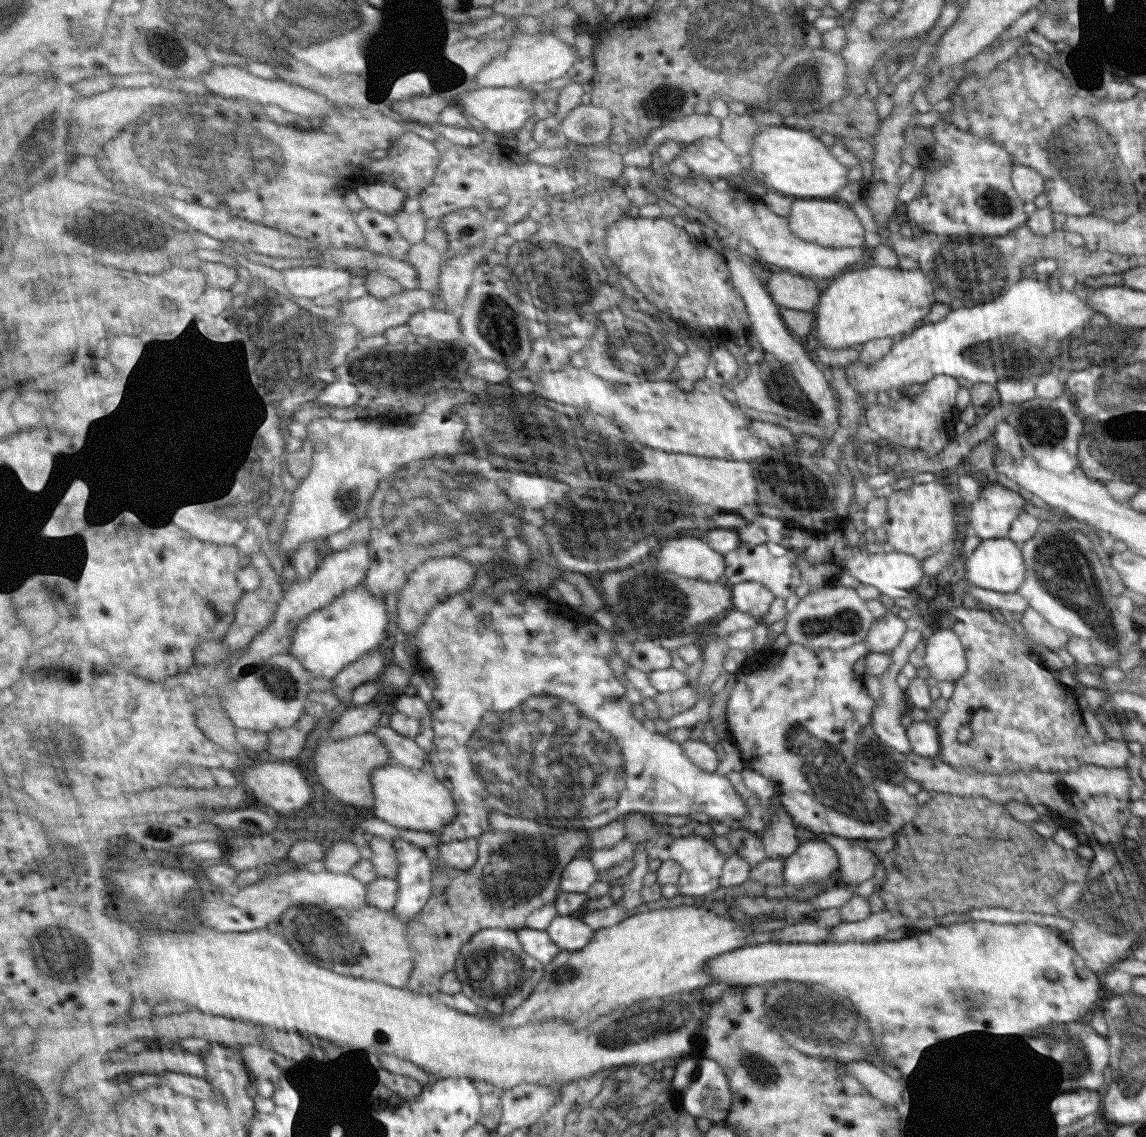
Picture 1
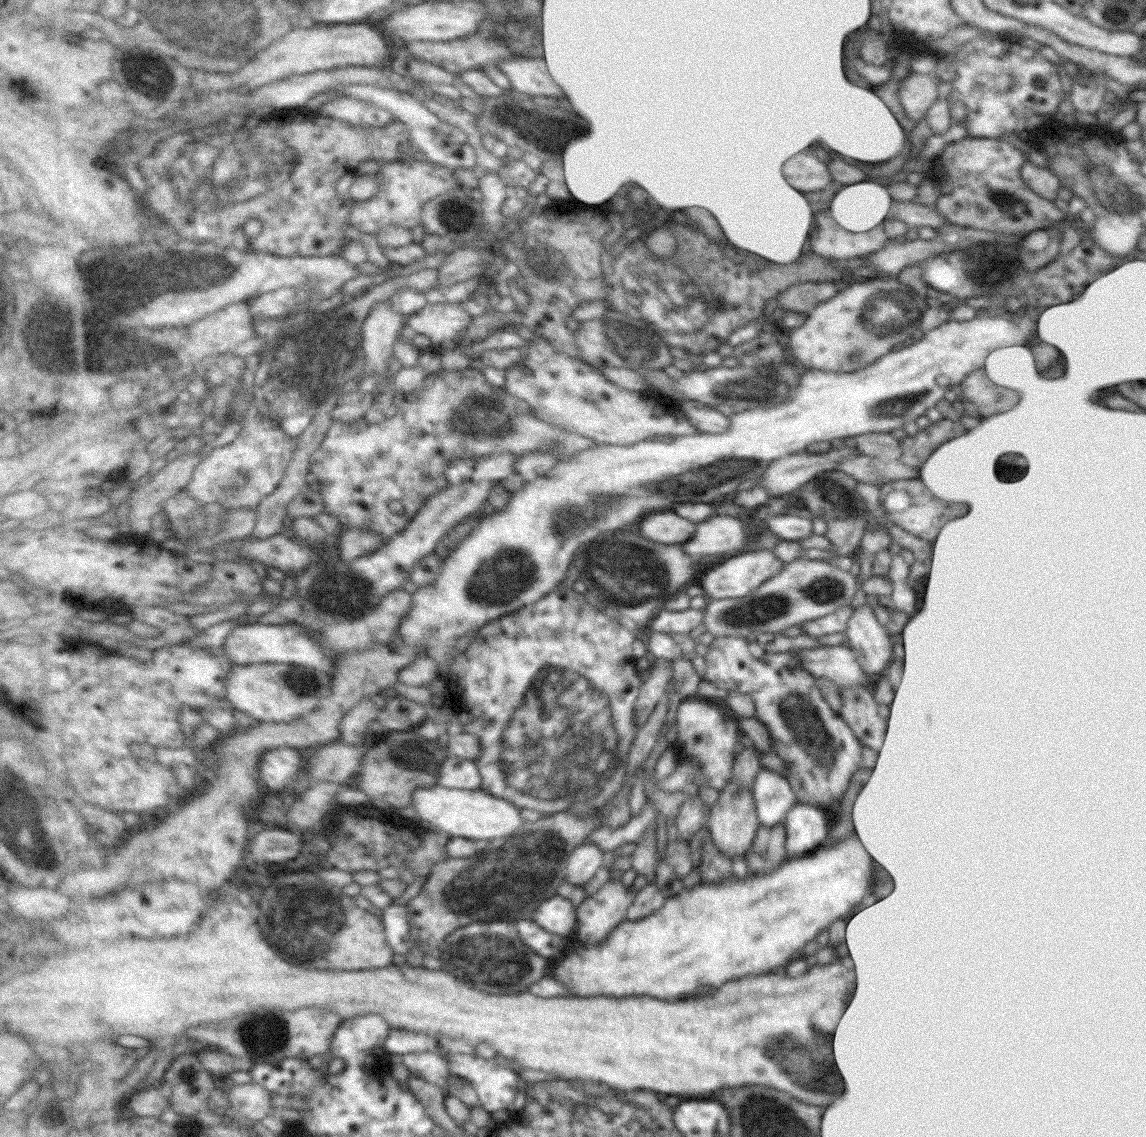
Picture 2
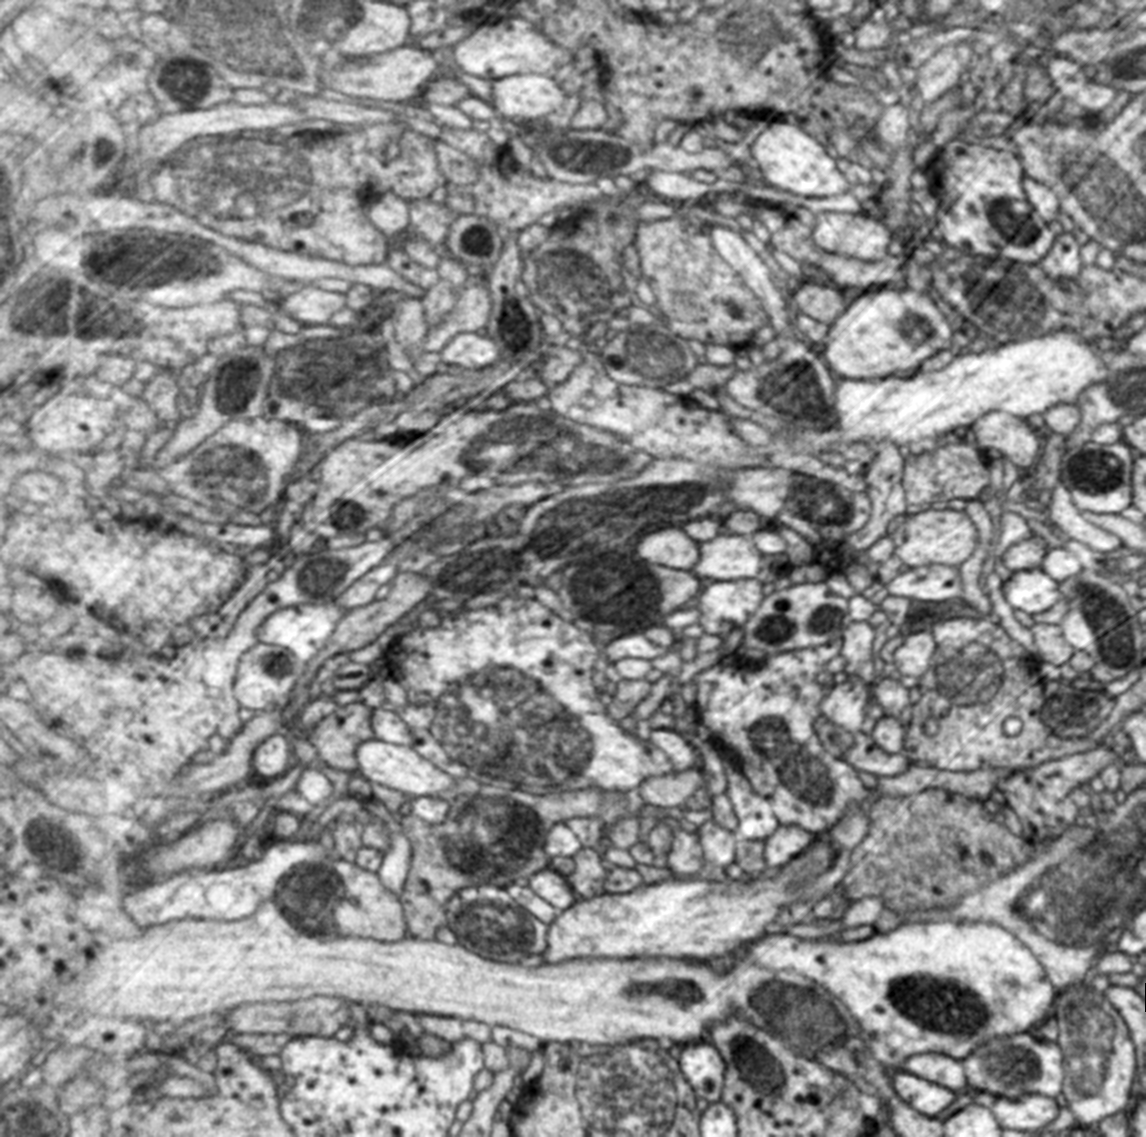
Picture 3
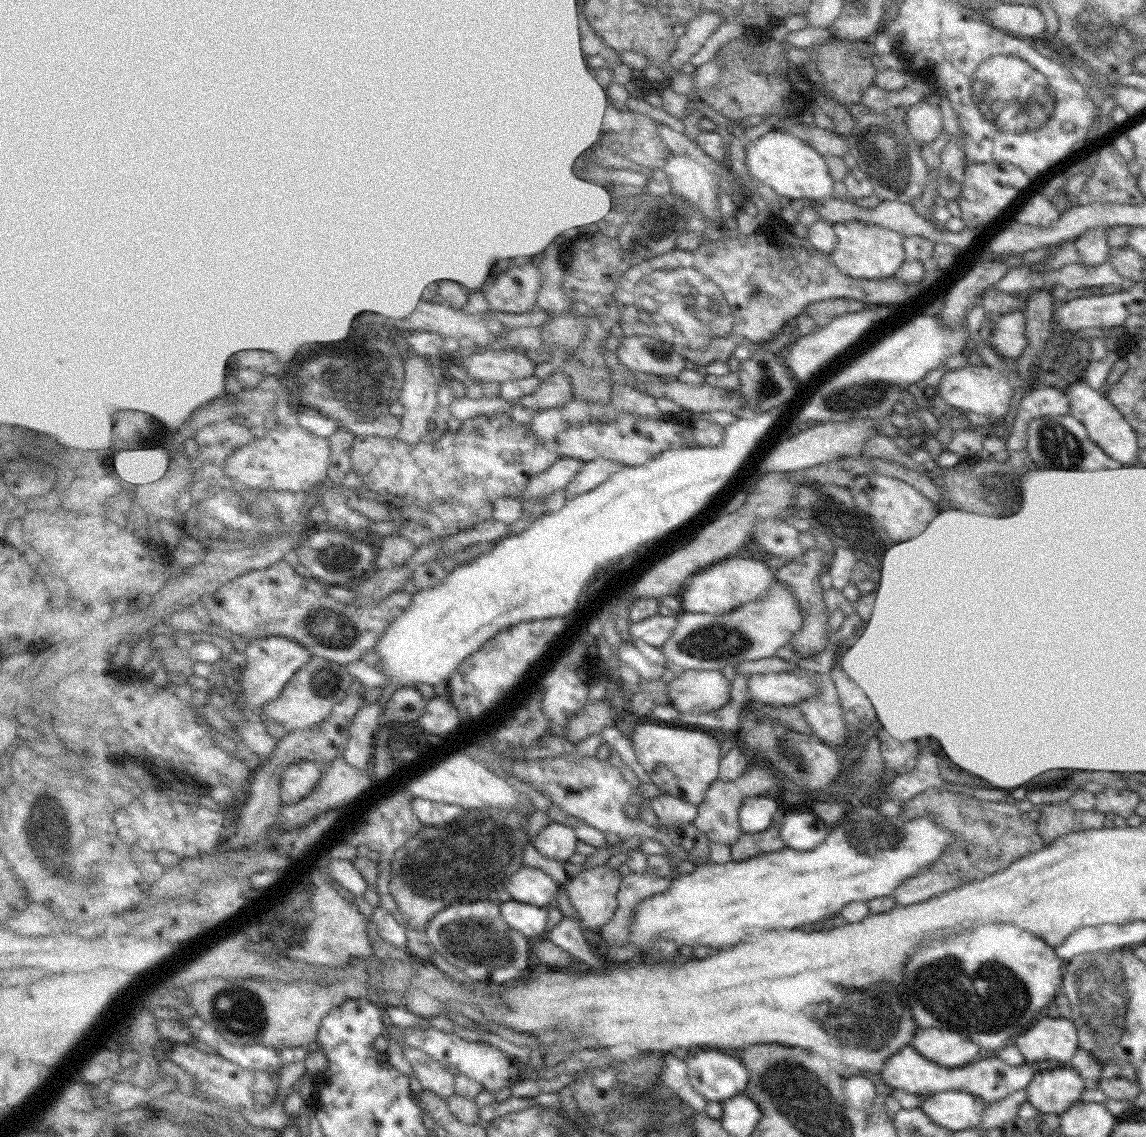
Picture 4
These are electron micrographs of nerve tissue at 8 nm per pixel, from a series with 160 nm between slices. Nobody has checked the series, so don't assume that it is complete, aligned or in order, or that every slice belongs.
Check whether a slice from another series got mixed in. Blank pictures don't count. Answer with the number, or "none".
none

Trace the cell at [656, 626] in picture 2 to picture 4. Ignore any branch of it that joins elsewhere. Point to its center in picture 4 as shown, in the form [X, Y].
[659, 631]

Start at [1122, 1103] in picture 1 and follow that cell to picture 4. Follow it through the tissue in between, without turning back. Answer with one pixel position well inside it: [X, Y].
[1114, 997]

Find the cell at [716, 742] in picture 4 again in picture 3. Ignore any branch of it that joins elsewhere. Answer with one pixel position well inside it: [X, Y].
[678, 748]

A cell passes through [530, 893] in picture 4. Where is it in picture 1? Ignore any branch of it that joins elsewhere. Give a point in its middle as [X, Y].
[569, 931]

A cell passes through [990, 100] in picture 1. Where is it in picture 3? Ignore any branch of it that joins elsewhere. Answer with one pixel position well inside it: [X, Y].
[1101, 178]

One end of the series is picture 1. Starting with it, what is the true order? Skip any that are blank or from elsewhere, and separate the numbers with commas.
1, 3, 2, 4

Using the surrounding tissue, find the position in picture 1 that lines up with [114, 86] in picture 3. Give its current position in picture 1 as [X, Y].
[85, 55]

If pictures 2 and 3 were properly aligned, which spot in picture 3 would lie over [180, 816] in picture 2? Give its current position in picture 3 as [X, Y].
[206, 820]

